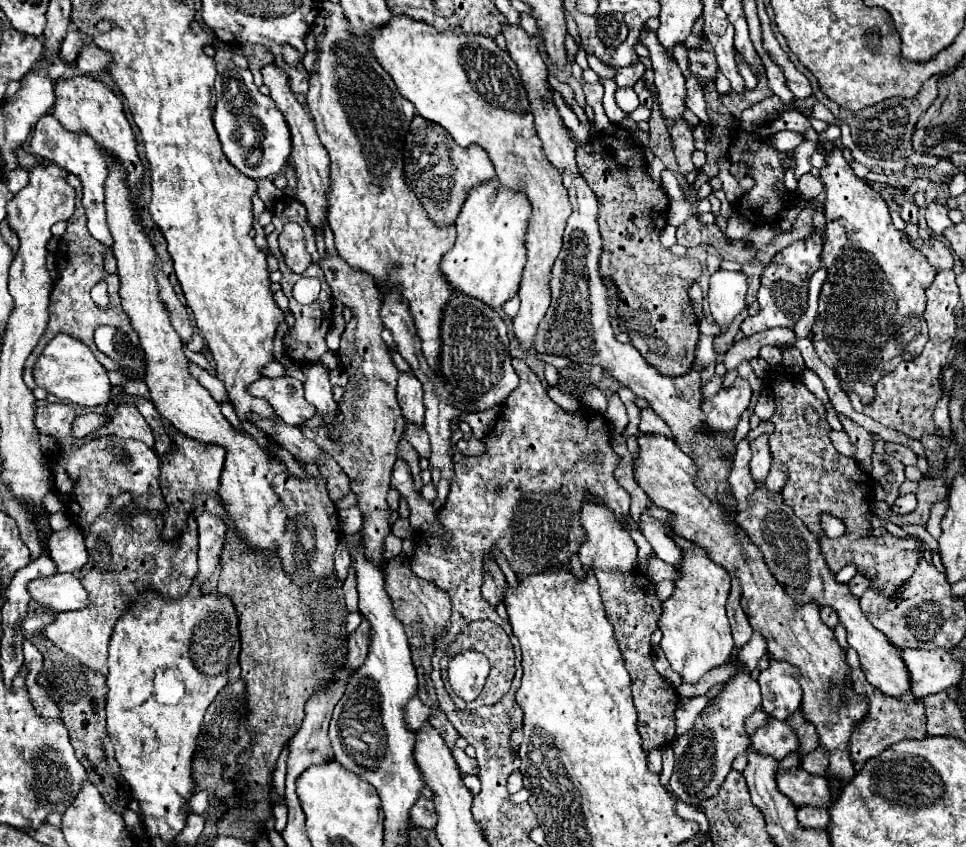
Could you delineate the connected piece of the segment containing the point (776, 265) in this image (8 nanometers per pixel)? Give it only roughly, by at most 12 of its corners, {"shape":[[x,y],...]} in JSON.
{"shape":[[820,232],[774,256],[744,336],[794,328],[808,278],[822,264]]}

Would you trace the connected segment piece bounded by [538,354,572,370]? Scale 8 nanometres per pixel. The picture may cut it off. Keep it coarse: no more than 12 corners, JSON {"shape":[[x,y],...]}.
{"shape":[[544,354],[540,356],[542,362],[554,364],[556,368],[572,366],[572,360],[564,356],[552,356],[552,354]]}

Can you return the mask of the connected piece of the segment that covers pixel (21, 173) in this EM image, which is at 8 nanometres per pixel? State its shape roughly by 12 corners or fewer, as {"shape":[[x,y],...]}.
{"shape":[[16,168],[6,174],[6,186],[16,194],[28,184],[28,172]]}

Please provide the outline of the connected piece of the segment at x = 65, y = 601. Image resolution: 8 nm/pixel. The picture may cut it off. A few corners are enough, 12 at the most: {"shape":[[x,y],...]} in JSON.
{"shape":[[70,572],[32,580],[28,592],[54,612],[90,604]]}

